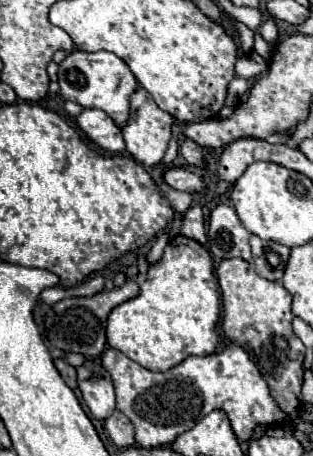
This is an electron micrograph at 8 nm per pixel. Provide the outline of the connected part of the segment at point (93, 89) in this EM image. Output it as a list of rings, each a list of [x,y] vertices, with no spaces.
[[[73,51],[59,65],[59,87],[61,95],[67,101],[79,103],[85,109],[101,109],[115,121],[117,127],[125,127],[131,113],[131,95],[133,91],[137,91],[139,83],[131,73],[131,69],[127,67],[127,63],[113,53]]]

